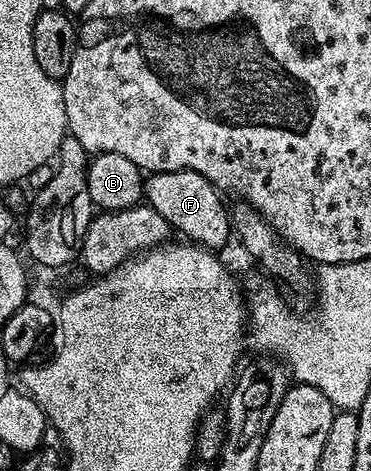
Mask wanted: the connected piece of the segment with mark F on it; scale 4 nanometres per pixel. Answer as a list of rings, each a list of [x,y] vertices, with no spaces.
[[[171,170],[170,172],[151,172],[143,180],[143,196],[147,203],[155,209],[162,218],[167,218],[170,229],[174,233],[182,232],[184,239],[190,244],[196,244],[210,250],[221,250],[221,247],[231,240],[231,212],[223,201],[222,193],[203,174],[195,174],[195,170]]]

